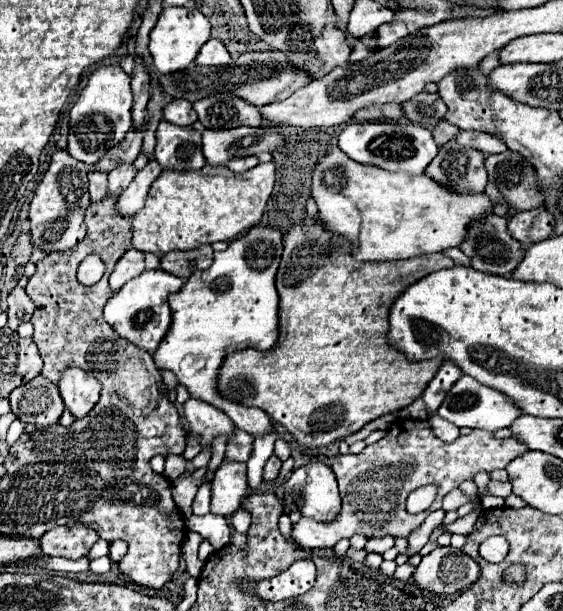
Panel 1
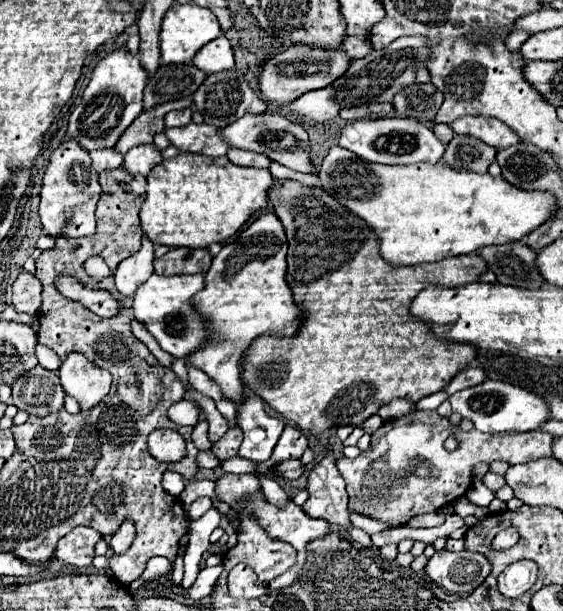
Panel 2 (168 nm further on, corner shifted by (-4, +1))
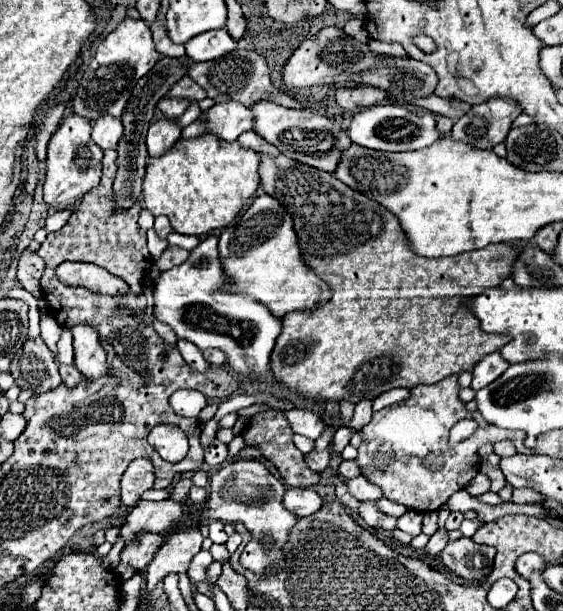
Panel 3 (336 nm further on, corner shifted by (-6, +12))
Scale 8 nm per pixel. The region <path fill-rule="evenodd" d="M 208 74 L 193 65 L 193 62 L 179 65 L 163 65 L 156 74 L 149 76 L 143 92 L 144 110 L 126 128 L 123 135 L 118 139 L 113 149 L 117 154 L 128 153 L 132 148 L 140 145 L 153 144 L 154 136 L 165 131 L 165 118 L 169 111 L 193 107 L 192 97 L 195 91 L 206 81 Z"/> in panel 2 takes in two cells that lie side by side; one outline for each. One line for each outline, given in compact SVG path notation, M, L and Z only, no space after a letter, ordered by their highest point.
M193 62L179 65L163 65L156 74L149 76L143 92L144 110L175 101L189 99L206 81L208 74L193 65Z
M192 98L168 101L143 110L140 115L126 128L123 135L118 139L113 149L117 154L128 153L132 148L140 145L153 144L154 136L165 131L165 118L169 111L193 107Z

